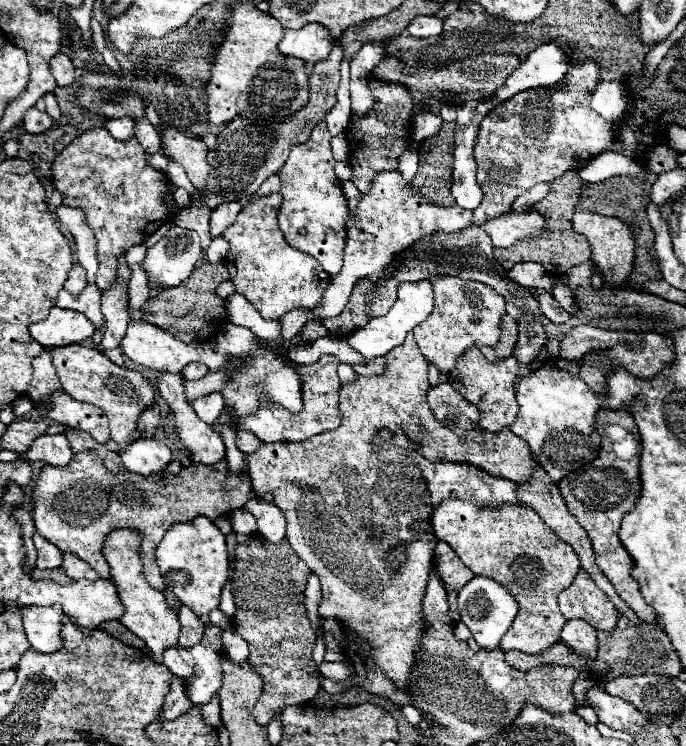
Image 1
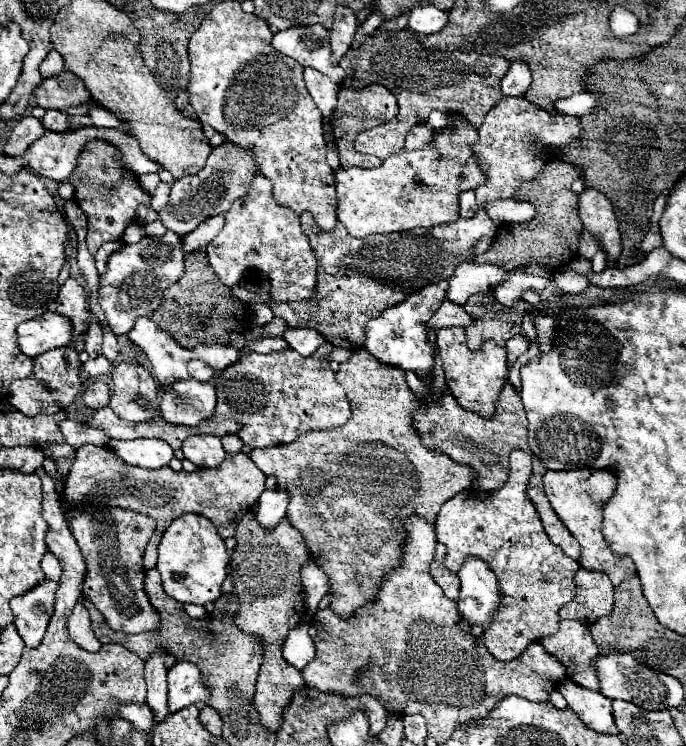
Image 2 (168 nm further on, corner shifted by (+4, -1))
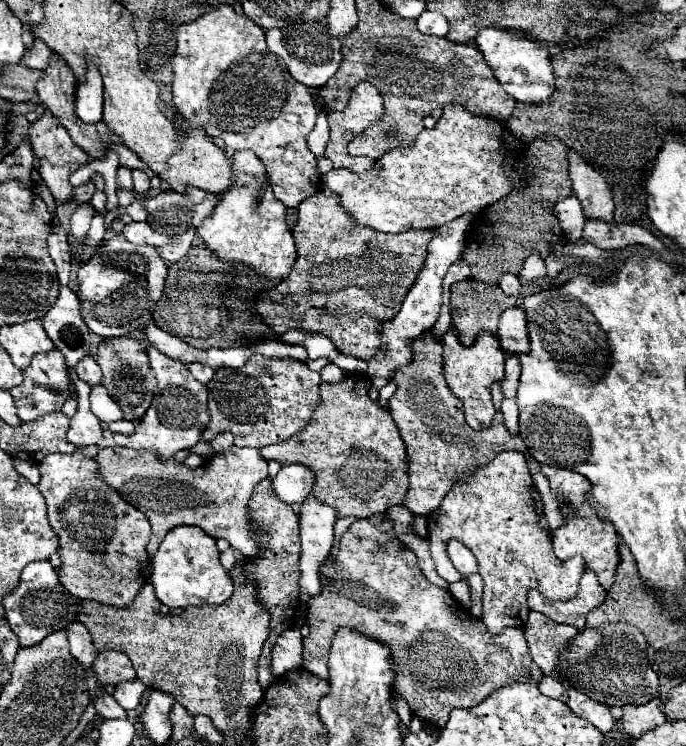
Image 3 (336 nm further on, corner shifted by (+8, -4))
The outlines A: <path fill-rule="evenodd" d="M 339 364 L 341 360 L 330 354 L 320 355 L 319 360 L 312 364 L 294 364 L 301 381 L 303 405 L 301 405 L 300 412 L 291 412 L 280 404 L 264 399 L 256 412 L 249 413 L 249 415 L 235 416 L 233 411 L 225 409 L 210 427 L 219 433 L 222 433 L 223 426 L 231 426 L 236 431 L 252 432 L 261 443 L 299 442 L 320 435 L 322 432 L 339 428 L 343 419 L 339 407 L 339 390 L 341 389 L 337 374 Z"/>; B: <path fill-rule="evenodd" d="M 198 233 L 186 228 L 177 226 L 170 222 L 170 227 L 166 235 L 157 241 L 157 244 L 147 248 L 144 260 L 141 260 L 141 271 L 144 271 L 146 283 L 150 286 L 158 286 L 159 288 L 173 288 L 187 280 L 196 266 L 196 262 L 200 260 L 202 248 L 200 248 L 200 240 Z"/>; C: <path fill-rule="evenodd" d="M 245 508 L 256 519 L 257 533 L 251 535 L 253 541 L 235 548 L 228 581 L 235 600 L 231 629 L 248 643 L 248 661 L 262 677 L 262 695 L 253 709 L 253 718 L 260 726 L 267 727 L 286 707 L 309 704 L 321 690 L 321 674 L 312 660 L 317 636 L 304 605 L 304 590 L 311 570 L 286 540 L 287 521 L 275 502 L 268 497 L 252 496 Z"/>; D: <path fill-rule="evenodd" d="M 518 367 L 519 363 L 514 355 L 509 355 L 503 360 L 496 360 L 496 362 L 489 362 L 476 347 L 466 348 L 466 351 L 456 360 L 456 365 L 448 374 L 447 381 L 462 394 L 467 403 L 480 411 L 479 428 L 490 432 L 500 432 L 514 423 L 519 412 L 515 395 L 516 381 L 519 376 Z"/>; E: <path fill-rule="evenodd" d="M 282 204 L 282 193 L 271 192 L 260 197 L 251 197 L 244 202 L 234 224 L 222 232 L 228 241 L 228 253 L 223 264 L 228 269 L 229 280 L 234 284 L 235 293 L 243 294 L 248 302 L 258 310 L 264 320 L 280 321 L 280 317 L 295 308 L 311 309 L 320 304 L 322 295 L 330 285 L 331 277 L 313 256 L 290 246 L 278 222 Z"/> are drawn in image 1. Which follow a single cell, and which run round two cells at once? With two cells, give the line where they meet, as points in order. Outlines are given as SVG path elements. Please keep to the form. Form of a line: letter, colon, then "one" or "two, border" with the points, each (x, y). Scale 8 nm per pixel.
A: one
B: one
C: two, border (256, 534), (273, 542), (278, 542), (284, 536)
D: one
E: one

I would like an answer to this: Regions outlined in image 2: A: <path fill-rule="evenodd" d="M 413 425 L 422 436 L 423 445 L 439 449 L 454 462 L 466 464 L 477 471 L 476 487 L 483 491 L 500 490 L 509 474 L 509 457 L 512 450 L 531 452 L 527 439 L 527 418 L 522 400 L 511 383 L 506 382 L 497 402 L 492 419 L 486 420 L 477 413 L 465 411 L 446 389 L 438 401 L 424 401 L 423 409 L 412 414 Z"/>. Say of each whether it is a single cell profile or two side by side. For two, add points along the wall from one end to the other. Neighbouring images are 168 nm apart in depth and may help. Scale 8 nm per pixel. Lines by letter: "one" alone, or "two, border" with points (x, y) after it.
A: one

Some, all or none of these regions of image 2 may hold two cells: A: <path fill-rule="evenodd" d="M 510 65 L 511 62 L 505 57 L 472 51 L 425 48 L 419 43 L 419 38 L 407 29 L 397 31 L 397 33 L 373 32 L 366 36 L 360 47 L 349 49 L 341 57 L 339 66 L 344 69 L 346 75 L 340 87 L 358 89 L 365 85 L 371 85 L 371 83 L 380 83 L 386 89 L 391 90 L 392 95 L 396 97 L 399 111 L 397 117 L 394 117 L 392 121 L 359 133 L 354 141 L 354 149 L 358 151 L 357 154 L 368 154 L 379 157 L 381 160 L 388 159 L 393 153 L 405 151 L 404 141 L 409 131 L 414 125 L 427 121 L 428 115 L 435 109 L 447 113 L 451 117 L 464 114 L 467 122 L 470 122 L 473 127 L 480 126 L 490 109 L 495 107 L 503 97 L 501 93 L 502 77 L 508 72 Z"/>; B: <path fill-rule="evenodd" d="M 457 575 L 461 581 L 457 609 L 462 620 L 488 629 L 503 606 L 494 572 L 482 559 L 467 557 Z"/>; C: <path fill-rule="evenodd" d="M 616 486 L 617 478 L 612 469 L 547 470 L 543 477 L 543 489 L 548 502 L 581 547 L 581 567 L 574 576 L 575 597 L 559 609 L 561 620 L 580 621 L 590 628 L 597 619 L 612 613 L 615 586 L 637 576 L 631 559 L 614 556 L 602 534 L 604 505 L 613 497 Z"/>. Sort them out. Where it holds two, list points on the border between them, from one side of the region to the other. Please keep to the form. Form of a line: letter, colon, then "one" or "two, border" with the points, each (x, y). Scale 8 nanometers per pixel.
A: one
B: one
C: two, border (581, 567), (602, 572), (614, 586)

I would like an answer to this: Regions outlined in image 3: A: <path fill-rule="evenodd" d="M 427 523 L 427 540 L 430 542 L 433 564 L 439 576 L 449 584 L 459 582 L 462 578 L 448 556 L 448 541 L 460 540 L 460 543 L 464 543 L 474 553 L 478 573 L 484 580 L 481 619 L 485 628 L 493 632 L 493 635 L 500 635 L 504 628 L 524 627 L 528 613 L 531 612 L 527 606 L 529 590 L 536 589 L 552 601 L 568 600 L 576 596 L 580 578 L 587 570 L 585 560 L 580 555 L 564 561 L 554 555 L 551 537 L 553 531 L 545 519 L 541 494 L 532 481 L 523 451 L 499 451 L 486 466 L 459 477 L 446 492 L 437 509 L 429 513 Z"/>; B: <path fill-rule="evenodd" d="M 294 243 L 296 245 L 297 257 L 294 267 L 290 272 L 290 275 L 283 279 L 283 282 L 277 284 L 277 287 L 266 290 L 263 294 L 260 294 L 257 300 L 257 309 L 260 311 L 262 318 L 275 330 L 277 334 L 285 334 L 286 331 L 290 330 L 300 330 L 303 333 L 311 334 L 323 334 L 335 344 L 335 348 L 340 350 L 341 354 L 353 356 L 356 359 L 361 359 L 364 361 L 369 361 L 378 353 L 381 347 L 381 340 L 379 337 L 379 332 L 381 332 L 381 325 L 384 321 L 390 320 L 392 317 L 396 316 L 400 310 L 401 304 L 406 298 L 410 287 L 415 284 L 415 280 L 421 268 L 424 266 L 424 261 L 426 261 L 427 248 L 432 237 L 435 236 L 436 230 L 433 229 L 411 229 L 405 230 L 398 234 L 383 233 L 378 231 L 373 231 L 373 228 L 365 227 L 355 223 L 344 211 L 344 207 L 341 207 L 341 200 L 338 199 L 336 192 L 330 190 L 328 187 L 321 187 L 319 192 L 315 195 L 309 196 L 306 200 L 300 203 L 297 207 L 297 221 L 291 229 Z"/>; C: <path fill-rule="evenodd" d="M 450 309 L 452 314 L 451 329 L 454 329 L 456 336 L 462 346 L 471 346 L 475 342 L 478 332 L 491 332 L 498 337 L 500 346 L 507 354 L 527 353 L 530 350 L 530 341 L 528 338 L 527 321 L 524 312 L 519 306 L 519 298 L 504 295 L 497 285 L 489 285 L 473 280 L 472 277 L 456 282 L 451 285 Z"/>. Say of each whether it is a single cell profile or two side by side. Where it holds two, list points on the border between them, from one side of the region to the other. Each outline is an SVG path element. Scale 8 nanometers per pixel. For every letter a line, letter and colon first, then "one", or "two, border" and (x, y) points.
A: one
B: one
C: two, border (518, 305), (508, 307), (499, 316), (497, 334)

